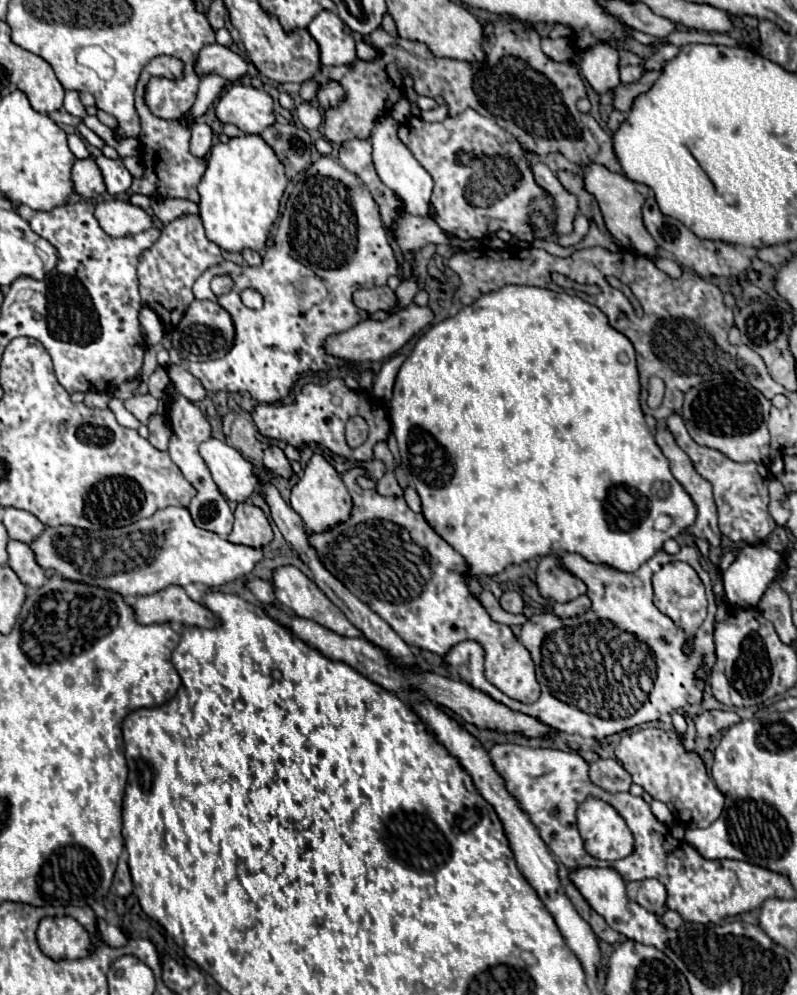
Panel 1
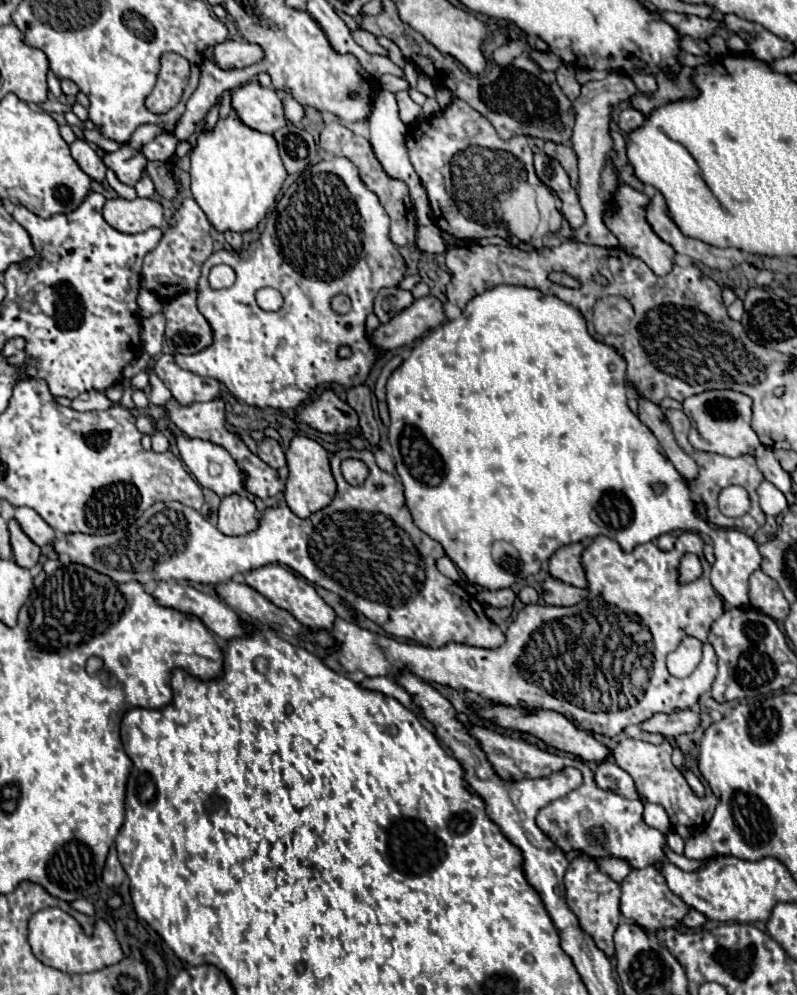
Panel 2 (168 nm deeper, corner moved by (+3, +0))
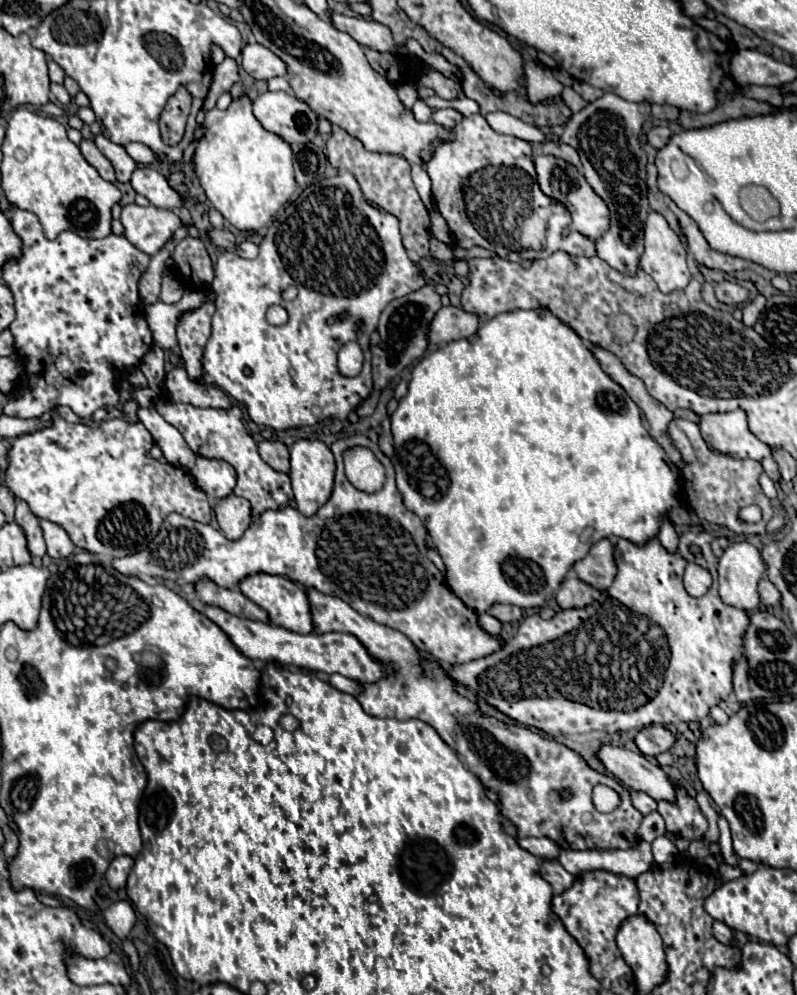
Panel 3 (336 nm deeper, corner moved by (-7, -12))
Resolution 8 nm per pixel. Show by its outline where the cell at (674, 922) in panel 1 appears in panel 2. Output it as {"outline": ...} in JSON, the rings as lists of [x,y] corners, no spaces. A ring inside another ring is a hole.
{"outline":[[[688,910],[680,922],[682,922],[686,928],[702,928],[702,926],[706,924],[706,916],[702,916],[702,914],[696,912],[696,910]]]}

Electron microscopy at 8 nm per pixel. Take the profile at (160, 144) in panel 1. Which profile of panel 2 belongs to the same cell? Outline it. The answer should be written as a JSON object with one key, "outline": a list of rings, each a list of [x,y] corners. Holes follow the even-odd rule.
{"outline":[[[162,54],[156,86],[146,98],[146,108],[156,114],[164,114],[174,108],[182,96],[182,90],[186,88],[188,74],[188,62],[182,56]]]}

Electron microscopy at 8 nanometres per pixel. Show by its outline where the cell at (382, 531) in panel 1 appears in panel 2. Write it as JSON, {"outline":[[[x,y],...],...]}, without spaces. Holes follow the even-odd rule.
{"outline":[[[340,450],[330,460],[332,472],[338,484],[336,498],[330,506],[316,512],[314,516],[300,520],[288,506],[284,508],[268,508],[260,516],[258,530],[246,534],[246,536],[224,536],[214,524],[210,524],[200,512],[180,504],[180,502],[158,502],[150,506],[142,518],[134,524],[134,530],[120,530],[106,536],[90,536],[90,534],[66,534],[62,538],[56,538],[52,542],[54,552],[66,554],[70,562],[82,564],[86,568],[92,568],[94,572],[106,574],[112,580],[124,584],[130,580],[136,580],[140,584],[148,584],[152,580],[190,580],[200,584],[224,584],[234,574],[246,574],[254,568],[266,566],[266,564],[282,564],[292,568],[294,572],[302,574],[308,582],[320,584],[322,588],[338,594],[348,604],[352,604],[358,612],[362,612],[368,620],[382,626],[388,634],[394,638],[404,638],[422,646],[440,648],[448,642],[460,642],[468,646],[480,646],[480,648],[500,648],[506,642],[506,636],[502,630],[486,616],[482,604],[464,592],[454,580],[440,574],[436,568],[436,560],[442,558],[446,552],[444,548],[434,542],[430,536],[426,536],[414,522],[406,508],[404,500],[404,488],[398,476],[392,476],[384,470],[380,470],[374,462],[372,452],[358,452],[358,450]],[[346,458],[362,460],[370,474],[360,486],[350,486],[342,472],[340,464]],[[376,484],[382,484],[382,490],[376,488]]]}

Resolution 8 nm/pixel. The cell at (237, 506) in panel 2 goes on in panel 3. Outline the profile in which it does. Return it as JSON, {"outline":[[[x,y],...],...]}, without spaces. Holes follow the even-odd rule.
{"outline":[[[236,494],[222,498],[216,504],[214,514],[220,524],[220,530],[230,540],[238,540],[244,534],[244,528],[248,528],[248,524],[250,524],[250,504],[248,504],[248,500],[240,498]]]}

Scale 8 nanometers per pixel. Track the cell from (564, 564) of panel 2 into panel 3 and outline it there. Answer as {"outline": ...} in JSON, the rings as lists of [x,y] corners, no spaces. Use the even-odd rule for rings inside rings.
{"outline":[[[608,538],[592,544],[588,556],[582,558],[580,562],[576,562],[574,570],[580,576],[580,580],[592,584],[598,590],[606,590],[616,576],[614,544],[612,544],[612,554],[610,554],[610,540]]]}

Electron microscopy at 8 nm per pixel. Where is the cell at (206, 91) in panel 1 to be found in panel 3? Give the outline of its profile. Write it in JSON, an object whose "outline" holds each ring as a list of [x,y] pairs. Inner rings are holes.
{"outline":[[[136,168],[132,172],[132,188],[146,196],[150,200],[150,204],[158,206],[158,208],[178,208],[178,206],[186,206],[188,200],[178,194],[168,180],[154,168]]]}

